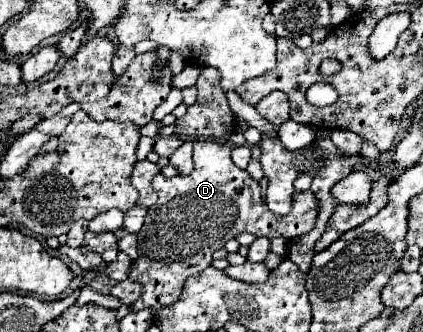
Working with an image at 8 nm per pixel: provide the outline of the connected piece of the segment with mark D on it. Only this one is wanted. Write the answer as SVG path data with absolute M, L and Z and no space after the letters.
M198 139L194 141L194 171L186 177L176 175L172 179L164 177L162 173L158 173L152 179L152 187L158 193L158 203L152 205L148 209L144 227L138 233L138 259L132 261L128 279L140 283L144 287L144 295L140 295L140 299L132 305L132 311L140 311L140 309L152 309L154 313L158 313L162 307L176 303L176 299L182 293L182 285L186 281L186 277L196 275L200 271L204 271L206 267L212 265L212 253L220 247L224 247L224 243L228 239L234 239L236 235L244 233L244 229L248 233L254 233L256 237L286 237L286 239L296 239L304 233L308 233L314 223L316 223L316 211L318 205L316 197L312 195L312 191L294 191L294 201L292 201L292 211L288 215L276 215L272 211L268 211L266 203L262 201L262 189L258 185L258 181L254 181L248 171L238 169L232 159L232 145L228 143L218 143L218 141L204 141Z

